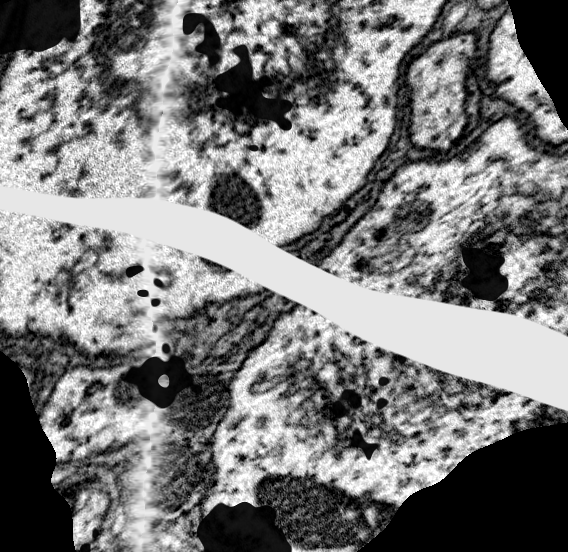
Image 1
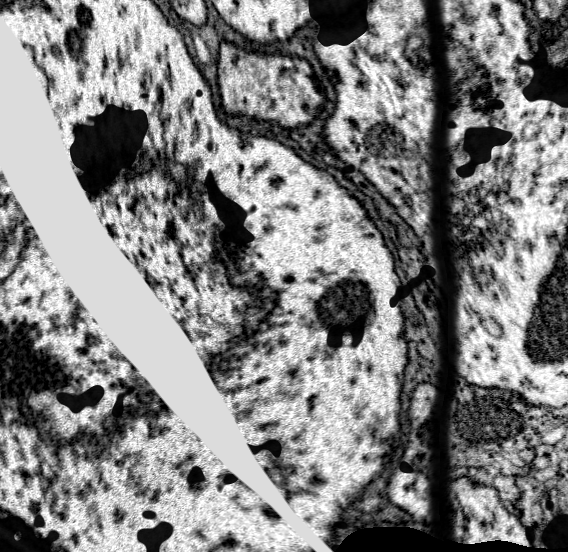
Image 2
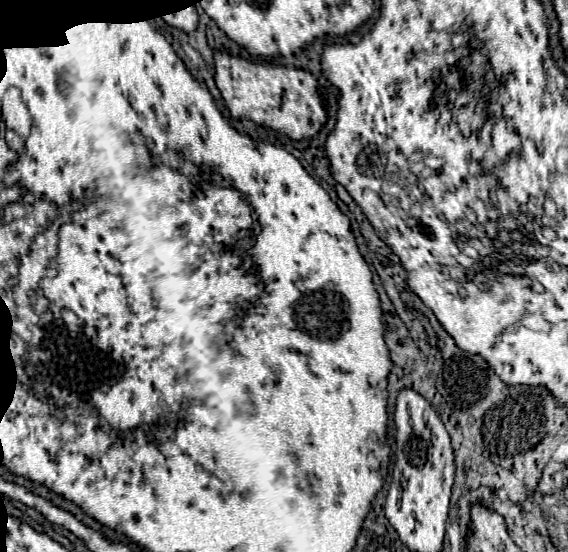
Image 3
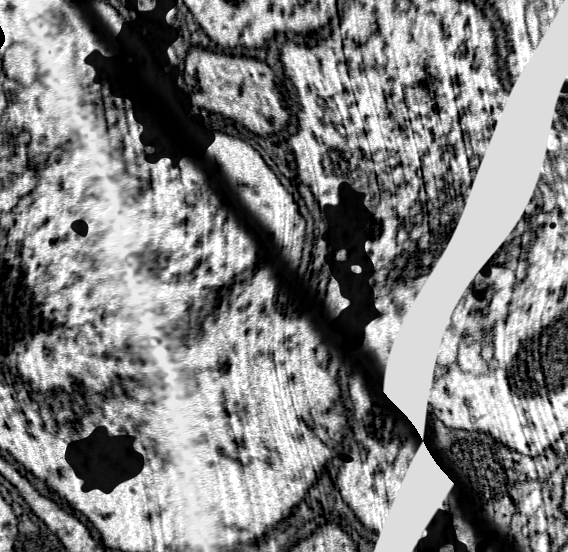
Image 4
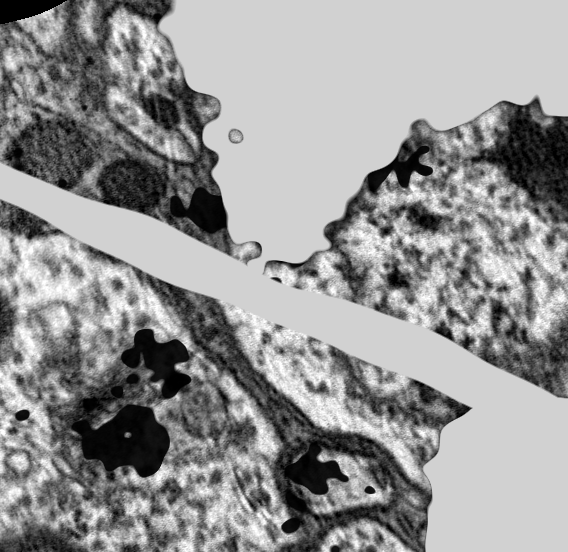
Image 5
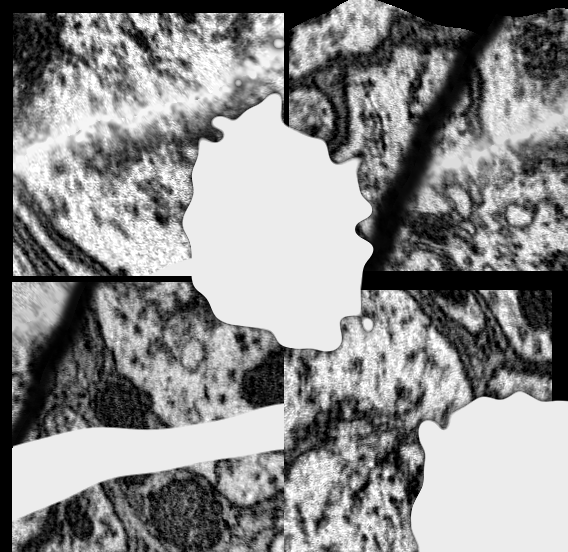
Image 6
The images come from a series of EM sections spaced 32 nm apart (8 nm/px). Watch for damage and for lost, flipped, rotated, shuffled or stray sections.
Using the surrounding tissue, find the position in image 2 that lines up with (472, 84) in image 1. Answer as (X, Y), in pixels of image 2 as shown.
(264, 57)

